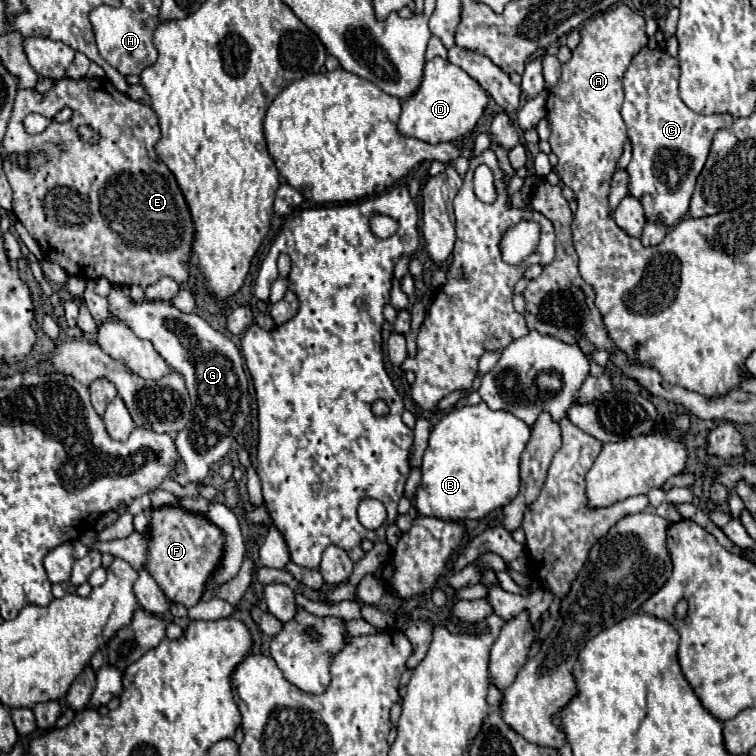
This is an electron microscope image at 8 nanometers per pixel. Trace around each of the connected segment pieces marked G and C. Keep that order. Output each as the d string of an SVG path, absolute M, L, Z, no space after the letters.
M112 287L108 301L114 319L124 321L140 339L152 341L168 365L184 375L192 399L192 417L190 423L178 431L176 447L186 465L186 472L174 472L171 477L182 486L201 482L210 473L212 465L226 457L234 437L246 427L250 417L248 377L242 367L240 349L196 313L186 315L172 303L164 301L132 303L128 287Z
M642 47L624 73L624 105L622 117L632 139L632 161L626 167L630 173L630 195L634 195L646 211L648 221L664 221L676 225L688 211L696 179L710 153L712 137L718 129L730 127L734 117L728 113L702 115L692 113L678 93L680 63L666 49Z

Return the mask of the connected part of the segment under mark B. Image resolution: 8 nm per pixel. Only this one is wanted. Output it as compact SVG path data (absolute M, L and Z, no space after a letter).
M486 403L464 405L448 411L430 431L428 449L424 451L422 479L416 489L414 507L420 515L438 519L484 519L492 511L508 505L520 487L520 453L530 439L530 427L506 411L492 411Z

